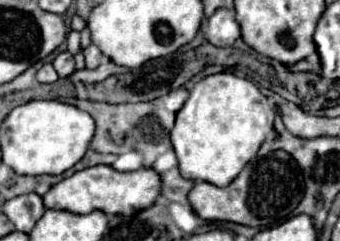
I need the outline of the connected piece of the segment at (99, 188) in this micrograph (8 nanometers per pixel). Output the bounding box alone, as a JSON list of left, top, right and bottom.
[43,165,161,215]

